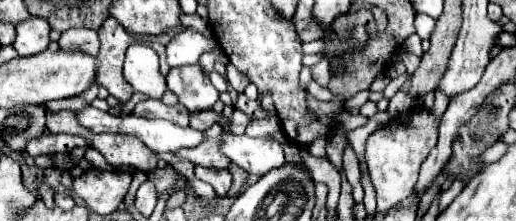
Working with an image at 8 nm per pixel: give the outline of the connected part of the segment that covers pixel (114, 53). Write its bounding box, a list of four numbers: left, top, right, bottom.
[99,17,135,101]

